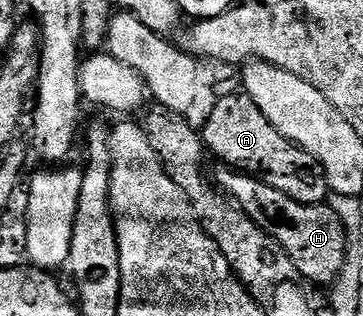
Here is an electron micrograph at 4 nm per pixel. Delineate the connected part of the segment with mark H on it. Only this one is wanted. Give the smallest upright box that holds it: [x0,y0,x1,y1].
[212,166,347,286]

